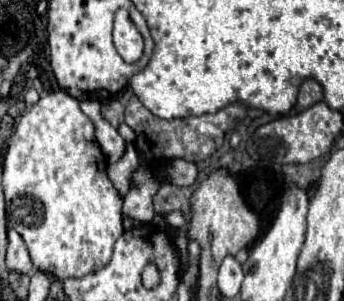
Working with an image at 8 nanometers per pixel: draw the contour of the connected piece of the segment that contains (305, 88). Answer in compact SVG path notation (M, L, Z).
M306 79L302 85L300 85L300 93L298 93L297 103L295 109L297 113L322 101L324 99L324 91L322 91L322 85L316 81L316 79Z

